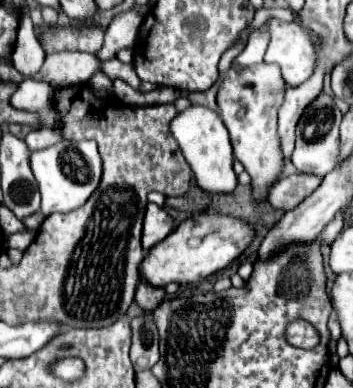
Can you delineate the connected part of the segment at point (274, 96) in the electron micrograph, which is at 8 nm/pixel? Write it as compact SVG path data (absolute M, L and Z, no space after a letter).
M254 65L244 71L230 69L226 81L218 89L220 117L230 131L234 157L244 165L250 175L252 199L256 203L268 201L268 189L278 181L284 167L284 155L278 137L278 109L284 101L286 83L280 79L280 67L276 65Z

